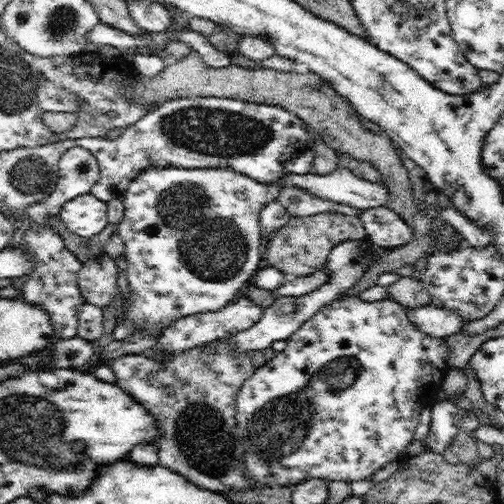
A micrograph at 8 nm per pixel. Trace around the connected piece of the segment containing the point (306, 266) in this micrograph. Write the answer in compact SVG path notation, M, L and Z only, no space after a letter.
M328 212L314 216L294 216L269 237L267 260L269 265L282 271L286 278L310 276L324 270L330 250L348 240L366 239L365 228L359 216Z

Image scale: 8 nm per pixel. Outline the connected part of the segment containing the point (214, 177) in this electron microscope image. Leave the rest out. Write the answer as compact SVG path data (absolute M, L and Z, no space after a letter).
M146 168L142 170L130 184L128 184L122 199L124 203L124 216L117 226L117 235L124 241L124 258L127 260L127 278L130 285L130 300L127 303L128 316L126 322L118 323L113 331L116 340L124 340L137 330L148 330L152 335L161 335L170 324L180 318L194 314L222 311L229 303L233 302L238 295L248 286L252 277L258 272L260 264L260 210L279 197L279 184L277 182L262 183L250 178L246 174L240 174L230 168Z

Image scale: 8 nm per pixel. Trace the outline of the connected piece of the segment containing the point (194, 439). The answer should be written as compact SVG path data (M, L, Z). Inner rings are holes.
M230 338L214 340L211 344L192 348L189 352L164 355L154 352L148 354L126 354L115 358L112 369L114 383L136 402L148 410L158 424L159 464L185 476L190 482L204 490L226 494L260 487L246 476L244 443L236 423L236 399L241 386L256 368L252 367L250 355L234 355Z

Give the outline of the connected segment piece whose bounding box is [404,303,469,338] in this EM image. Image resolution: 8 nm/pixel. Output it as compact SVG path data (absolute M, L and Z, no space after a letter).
M431 303L421 308L405 308L406 315L416 324L416 329L433 338L446 338L468 325L463 316L433 306Z

